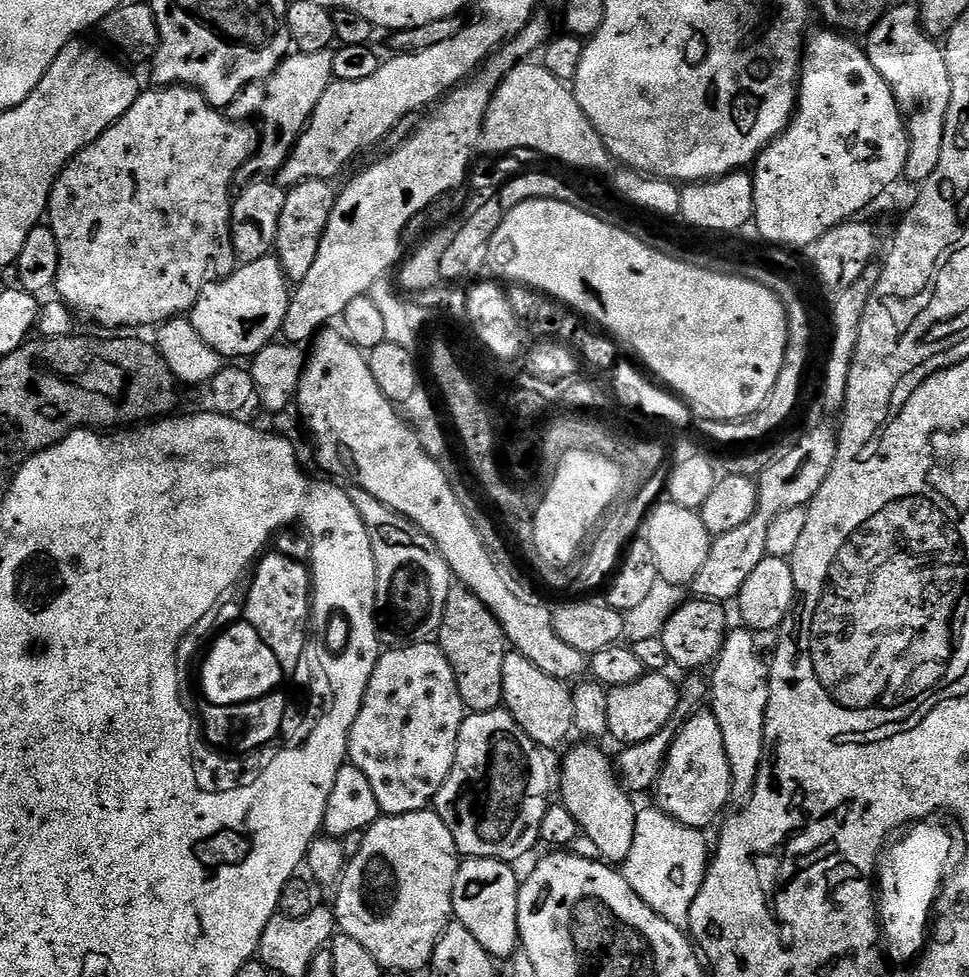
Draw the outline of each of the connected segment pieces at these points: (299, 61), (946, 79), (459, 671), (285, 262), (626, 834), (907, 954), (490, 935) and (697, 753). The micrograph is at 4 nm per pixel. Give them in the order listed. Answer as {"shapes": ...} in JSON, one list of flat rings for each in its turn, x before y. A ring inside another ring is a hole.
{"shapes":[[[293,51,284,57,284,61,273,70,267,80,259,84,251,84,240,95,228,103,226,115,229,120,237,122,251,121,251,116,257,116,264,123,264,137,259,137,258,147,254,155,238,170,235,187,242,189,256,180,266,180,275,177,296,139,308,127,322,94,326,94,330,83,332,58,328,52,298,52]],[[897,3,881,16,867,33,866,51,874,70,892,87,896,104,908,130,908,157,903,179,919,186,934,174,942,154,946,114,950,110,952,79,946,66,944,49,924,31,915,7]],[[453,586,448,592,438,643,446,654,446,662,450,662,450,670,454,670,454,682,458,682,458,694,462,694,462,702,469,713,489,712,503,705,502,662,506,651,506,637,494,614,468,588]],[[307,180,291,185,286,191,286,206,282,206,282,218,278,218,274,255,280,261,284,277,293,285,303,282,314,266,314,258,318,258,318,246,322,246,338,195,337,189,332,189,332,186,326,180]],[[580,742,577,748,572,748,564,756,564,765,560,768,560,780,558,776,558,792,561,792,562,802,570,814,578,822,581,833,601,852,599,855,605,861,613,865,623,865,624,859,630,854,630,846,634,846,634,826,636,825,637,805,632,805,629,793,626,791,617,769,614,767,614,760,607,756,606,753,592,742]],[[936,822,913,823,903,833,905,836,883,853,878,865,878,912,882,917,882,932,886,940,888,936,888,952,896,960,915,961,925,951,930,940,930,921,953,863,951,834,942,825,932,823]],[[490,858,461,859,460,869,454,878,452,891,453,917,482,945,493,961,511,961,521,947,518,926,518,894,521,881,511,863]],[[701,710,687,717,683,723,684,725,679,725,676,736,672,739,668,756,664,759,664,769,656,781,655,803,661,812,665,812,678,823,704,830,707,829,707,824,715,822,716,815,724,807,729,807,732,794,730,762,726,762,726,746,722,746,722,730,718,730,718,722,712,717,711,711]]]}

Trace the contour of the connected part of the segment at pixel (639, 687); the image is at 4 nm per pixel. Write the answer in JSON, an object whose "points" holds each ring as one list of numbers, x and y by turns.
{"points":[[649,671,642,678,638,678,638,682,630,682,630,686,607,689,607,693,608,736,616,739,620,746,646,742,646,738,654,738,654,734,669,727,672,716,677,715,676,706,680,701,677,681,672,681,663,671]]}

